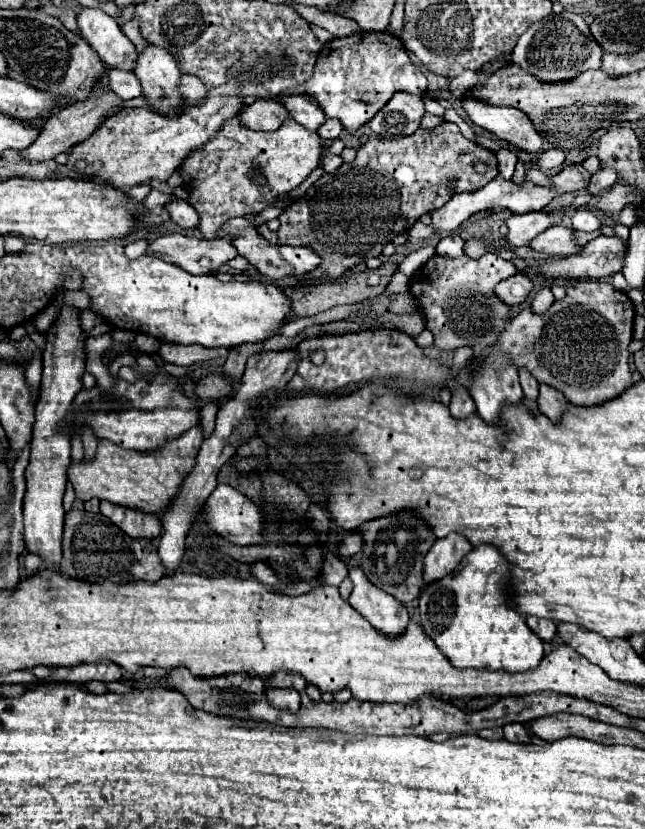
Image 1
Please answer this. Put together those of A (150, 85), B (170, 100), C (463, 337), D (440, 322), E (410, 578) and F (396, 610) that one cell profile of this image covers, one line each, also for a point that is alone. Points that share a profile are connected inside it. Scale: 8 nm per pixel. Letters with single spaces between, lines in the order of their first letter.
A B
C D
E
F

